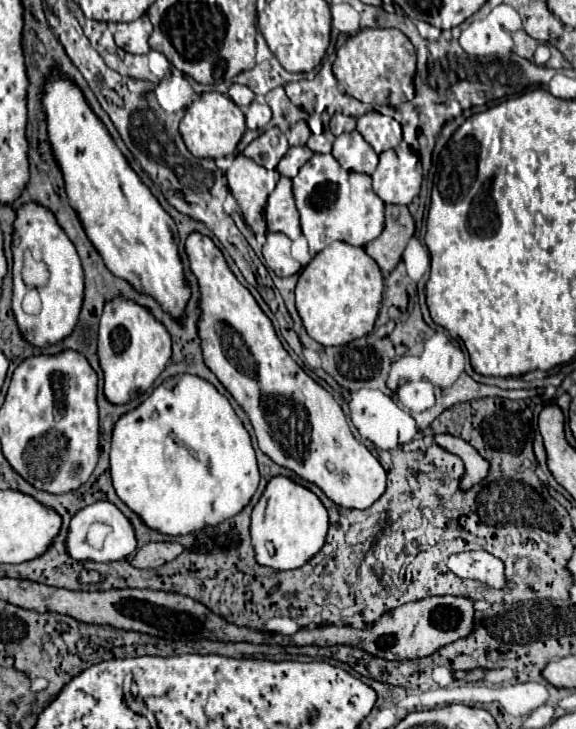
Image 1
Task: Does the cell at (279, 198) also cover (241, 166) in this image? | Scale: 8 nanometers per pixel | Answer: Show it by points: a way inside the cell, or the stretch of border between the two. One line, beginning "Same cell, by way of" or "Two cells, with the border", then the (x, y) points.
Two cells, with the border (267, 232), (265, 208), (268, 204), (268, 197), (276, 189), (281, 176)

